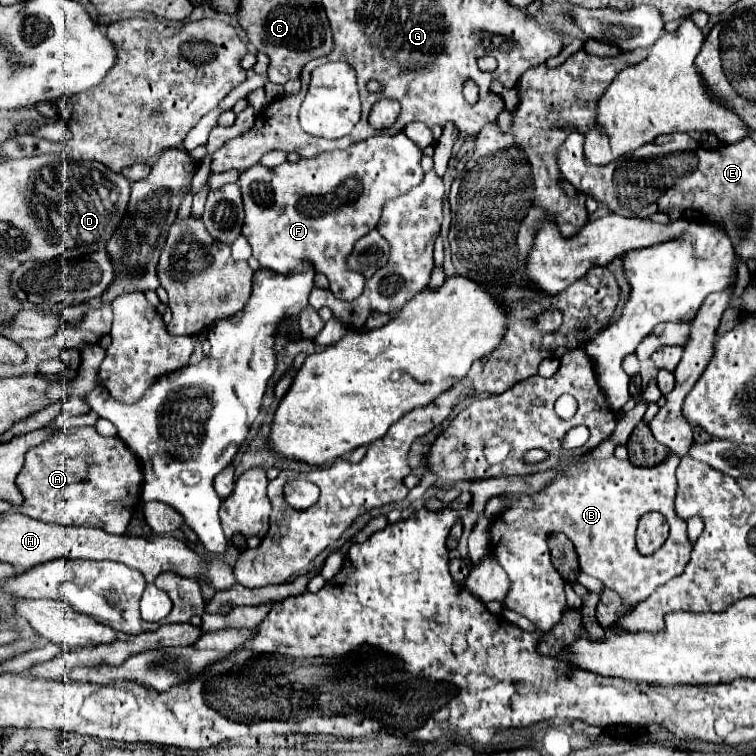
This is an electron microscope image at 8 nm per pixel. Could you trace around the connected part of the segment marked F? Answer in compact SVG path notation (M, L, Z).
M405 133L397 135L377 135L365 141L353 143L347 149L325 151L311 159L299 159L297 163L285 161L283 165L271 169L261 163L249 167L239 177L239 187L245 203L243 235L253 247L253 257L261 267L289 273L299 261L311 261L315 271L325 273L329 279L329 289L345 301L353 301L365 287L365 277L347 267L347 257L353 251L357 239L375 229L385 201L405 195L409 189L423 181L421 169L423 151Z

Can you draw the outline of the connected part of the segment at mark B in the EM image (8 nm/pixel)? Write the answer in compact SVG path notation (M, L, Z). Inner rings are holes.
M669 453L663 463L654 465L654 467L642 467L632 464L628 459L620 460L612 456L609 459L579 463L577 471L575 471L575 465L571 465L559 471L551 483L547 483L543 489L535 493L503 493L505 509L491 523L491 547L493 547L493 555L497 557L499 565L507 571L511 579L507 607L527 617L541 631L549 631L561 621L567 609L567 601L564 581L553 567L549 547L547 547L547 537L551 533L565 533L575 543L575 551L579 555L581 569L587 575L601 579L601 583L607 589L613 589L615 593L619 593L621 599L631 607L645 601L645 597L649 597L659 585L665 585L673 577L681 575L685 565L689 563L693 543L687 537L687 521L677 517L673 509L673 501L677 497L675 469L679 461L681 461L679 455ZM649 511L663 513L671 531L669 531L667 541L661 545L661 549L657 549L653 555L641 555L635 545L635 531L637 531L637 523L641 515Z

